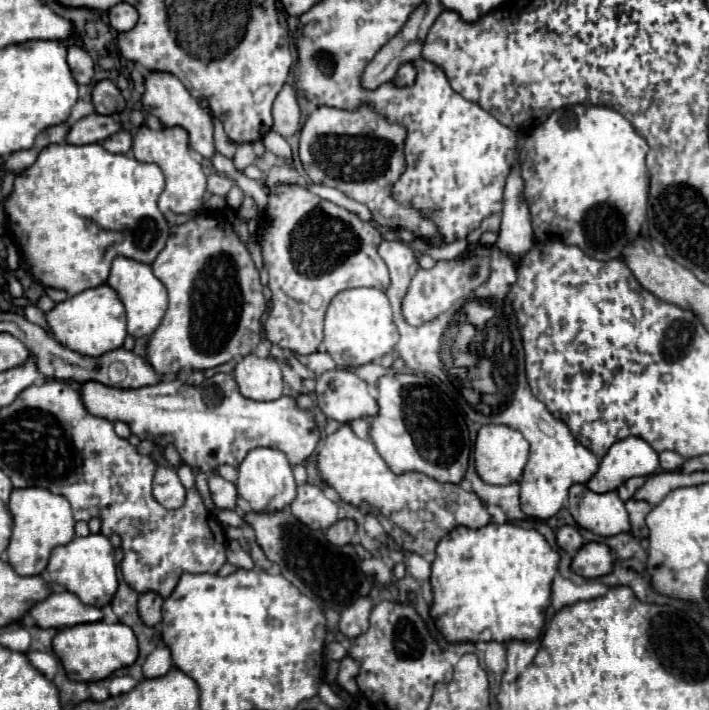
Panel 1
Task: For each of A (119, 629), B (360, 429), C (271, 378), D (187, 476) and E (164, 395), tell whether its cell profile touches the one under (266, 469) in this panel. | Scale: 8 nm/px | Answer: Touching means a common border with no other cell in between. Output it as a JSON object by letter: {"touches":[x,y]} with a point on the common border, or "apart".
{"A":"apart","B":"apart","C":"apart","D":"apart","E":{"touches":[269,447]}}

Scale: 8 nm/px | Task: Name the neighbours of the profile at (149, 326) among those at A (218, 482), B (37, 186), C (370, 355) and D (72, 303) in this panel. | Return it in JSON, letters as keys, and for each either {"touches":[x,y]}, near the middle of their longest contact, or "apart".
{"A":"apart","B":{"touches":[125,257]},"C":"apart","D":{"touches":[121,303]}}

